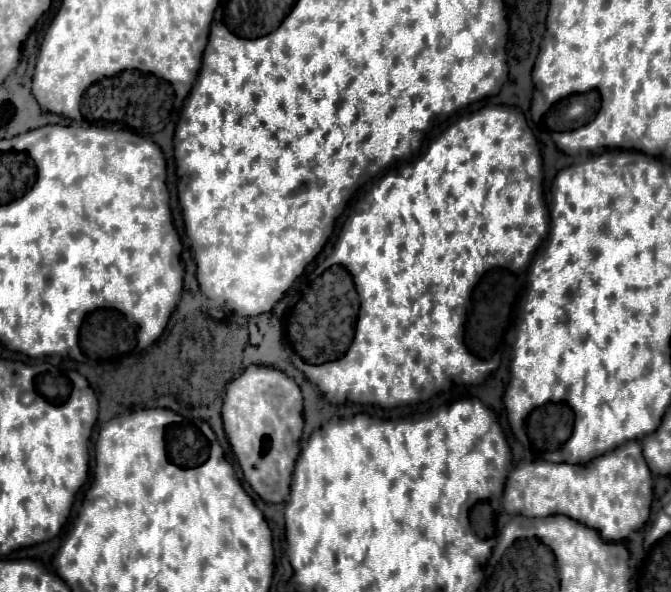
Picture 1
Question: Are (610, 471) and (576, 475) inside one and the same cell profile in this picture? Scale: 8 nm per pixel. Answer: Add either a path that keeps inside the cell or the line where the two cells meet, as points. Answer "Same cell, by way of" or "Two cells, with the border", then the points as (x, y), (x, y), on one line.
Same cell, by way of (593, 468)

